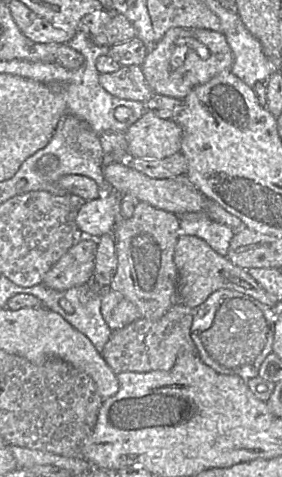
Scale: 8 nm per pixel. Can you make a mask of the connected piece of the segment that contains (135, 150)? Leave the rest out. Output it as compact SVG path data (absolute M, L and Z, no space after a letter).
M145 111L123 134L129 158L163 159L181 152L183 132L179 124L150 111Z

